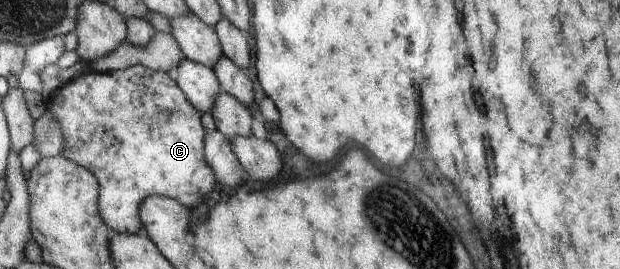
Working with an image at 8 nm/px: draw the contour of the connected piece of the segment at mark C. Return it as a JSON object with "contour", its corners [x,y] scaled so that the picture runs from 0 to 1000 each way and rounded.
{"contour":[[[226,238],[184,268],[142,268],[110,301],[97,357],[84,372],[81,401],[97,461],[103,461],[103,584],[158,654],[165,691],[163,803],[171,844],[184,866],[219,870],[229,859],[227,766],[240,729],[282,740],[294,721],[326,732],[340,714],[345,647],[329,595],[329,483],[323,431],[269,268],[242,260]]]}

